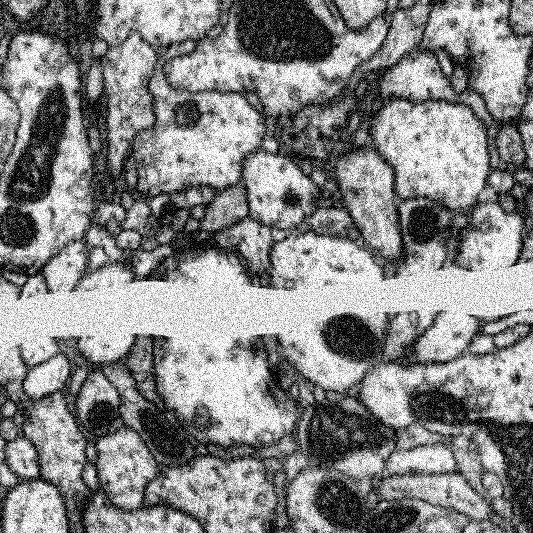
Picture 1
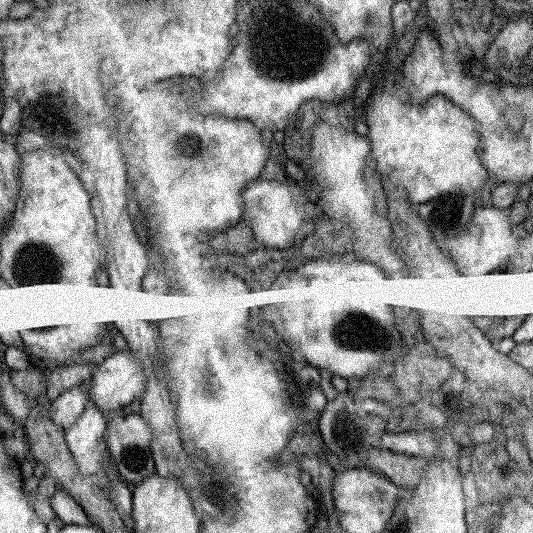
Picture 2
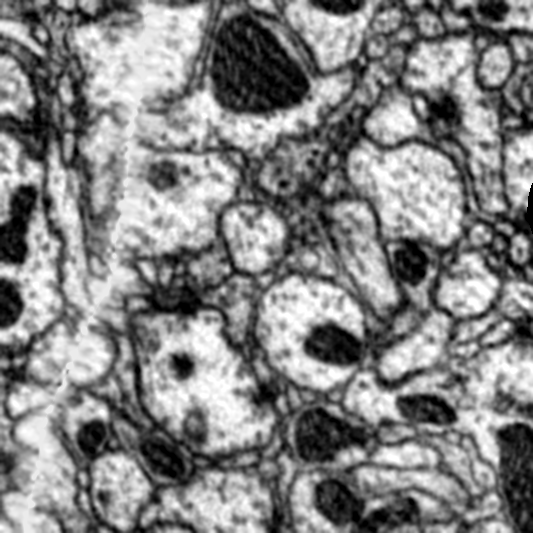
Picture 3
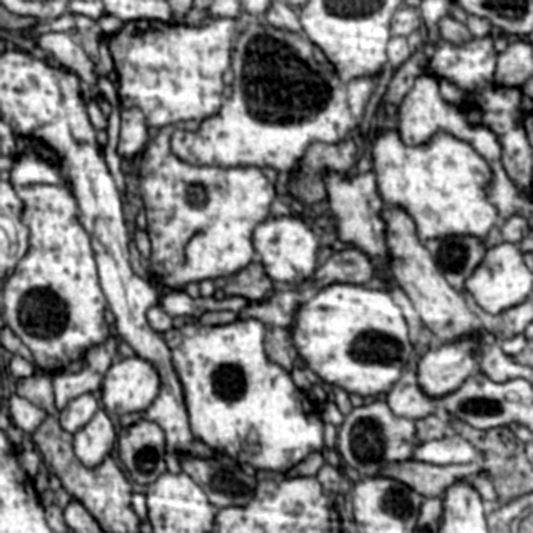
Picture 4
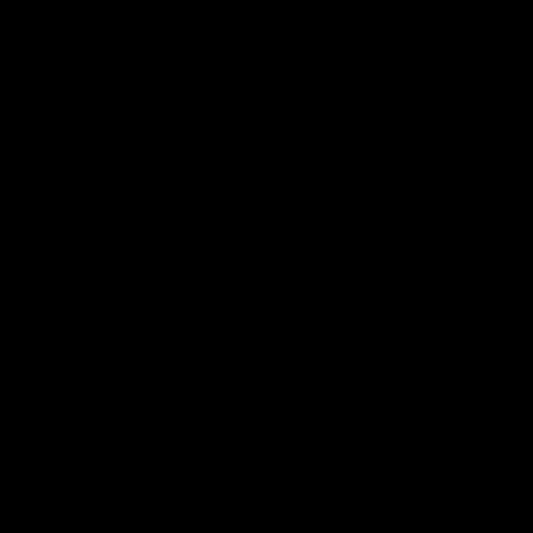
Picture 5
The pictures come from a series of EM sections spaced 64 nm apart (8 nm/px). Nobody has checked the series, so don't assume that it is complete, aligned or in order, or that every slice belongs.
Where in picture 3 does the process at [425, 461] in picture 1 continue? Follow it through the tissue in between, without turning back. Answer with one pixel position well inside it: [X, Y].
[413, 454]

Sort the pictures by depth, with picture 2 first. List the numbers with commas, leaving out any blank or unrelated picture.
2, 4, 3, 1

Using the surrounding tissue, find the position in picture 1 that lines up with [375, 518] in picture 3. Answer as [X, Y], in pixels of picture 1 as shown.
[378, 523]

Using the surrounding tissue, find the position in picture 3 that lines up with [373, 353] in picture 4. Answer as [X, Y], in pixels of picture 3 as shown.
[325, 349]

